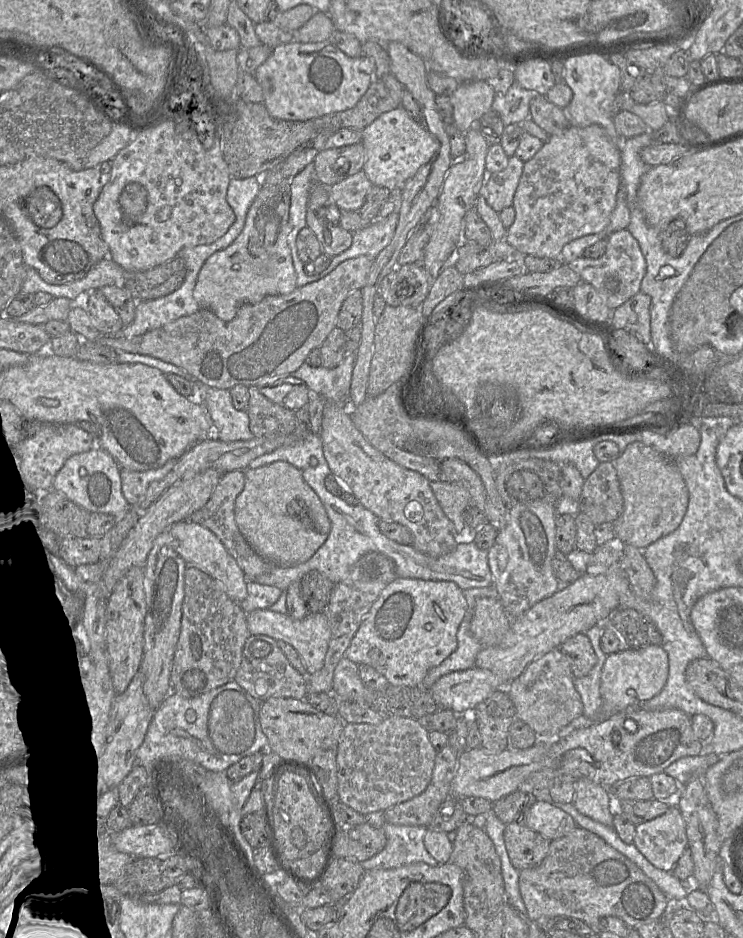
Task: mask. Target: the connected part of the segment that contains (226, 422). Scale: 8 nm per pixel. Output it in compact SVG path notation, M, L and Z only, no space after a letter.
M208 387L204 406L215 425L215 437L224 442L252 439L249 416L233 406L230 391Z

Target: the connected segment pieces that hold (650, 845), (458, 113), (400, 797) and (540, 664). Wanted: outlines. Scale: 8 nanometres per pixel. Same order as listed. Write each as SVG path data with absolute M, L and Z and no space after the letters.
M671 805L663 815L636 825L633 844L656 868L672 871L688 845L686 824L678 807Z
M487 81L461 83L450 96L453 106L453 123L466 133L478 120L492 109L495 90Z
M388 716L380 724L345 723L338 741L339 800L367 815L385 811L422 793L432 778L437 751L417 719Z
M555 648L532 661L516 679L503 688L506 689L515 705L516 719L527 723L539 737L555 737L561 729L583 714L583 703L576 690L574 679L567 656L560 648Z

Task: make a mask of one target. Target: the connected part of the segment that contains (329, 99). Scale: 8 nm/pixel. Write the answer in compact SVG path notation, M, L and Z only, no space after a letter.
M331 41L291 42L273 48L267 60L255 70L254 77L263 90L263 103L272 117L285 121L307 121L353 108L374 82L374 71L372 57L363 54L349 57Z

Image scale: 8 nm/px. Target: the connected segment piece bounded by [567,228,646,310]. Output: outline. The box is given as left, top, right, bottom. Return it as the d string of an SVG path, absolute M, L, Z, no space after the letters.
M627 228L615 231L608 236L606 250L601 257L597 259L579 257L567 265L580 275L582 281L592 285L598 291L611 310L620 307L640 292L641 282L646 273L646 261L639 243Z

